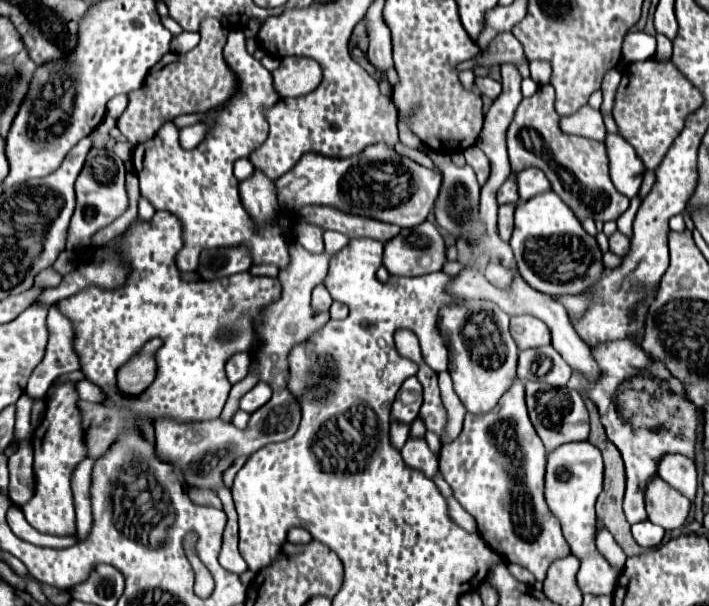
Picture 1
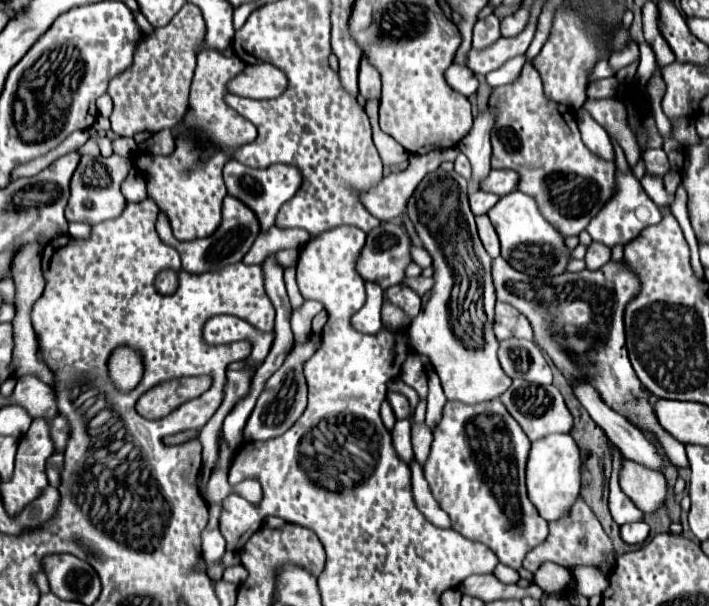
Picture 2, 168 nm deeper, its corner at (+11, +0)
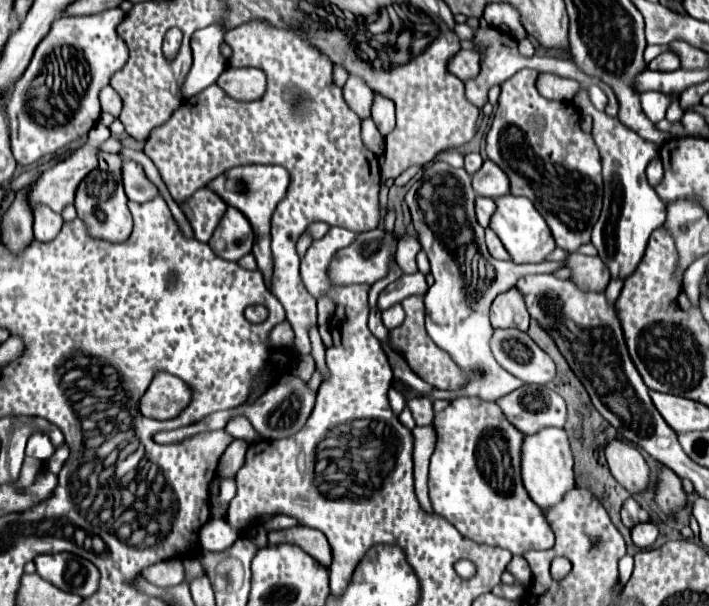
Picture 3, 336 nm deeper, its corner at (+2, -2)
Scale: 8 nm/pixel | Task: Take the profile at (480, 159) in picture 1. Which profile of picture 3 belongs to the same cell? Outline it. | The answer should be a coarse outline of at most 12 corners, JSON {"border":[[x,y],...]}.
{"border":[[468,153],[464,169],[472,175],[482,167],[480,153]]}

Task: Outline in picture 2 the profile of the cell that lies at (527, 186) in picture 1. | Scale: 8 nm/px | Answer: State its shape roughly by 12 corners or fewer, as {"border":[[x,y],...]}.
{"border":[[495,171],[481,189],[503,197],[517,189],[515,171]]}

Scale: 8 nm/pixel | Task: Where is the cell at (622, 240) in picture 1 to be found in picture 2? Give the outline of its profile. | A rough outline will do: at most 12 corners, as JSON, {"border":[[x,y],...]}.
{"border":[[591,243],[585,255],[587,269],[603,267],[611,249]]}

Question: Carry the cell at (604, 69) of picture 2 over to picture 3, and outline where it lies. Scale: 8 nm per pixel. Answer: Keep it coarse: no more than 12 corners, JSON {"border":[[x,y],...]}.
{"border":[[586,90],[604,207],[592,231],[612,279],[642,261],[666,203],[646,179],[658,155]]}

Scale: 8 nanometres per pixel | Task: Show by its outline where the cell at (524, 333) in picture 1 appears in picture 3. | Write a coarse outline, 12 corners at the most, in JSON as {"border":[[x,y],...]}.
{"border":[[508,289],[490,305],[492,327],[528,329],[522,293]]}

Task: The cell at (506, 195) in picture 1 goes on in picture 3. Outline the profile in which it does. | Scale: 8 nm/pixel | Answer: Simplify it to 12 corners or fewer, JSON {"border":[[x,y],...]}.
{"border":[[476,197],[476,217],[486,229],[494,213],[494,201]]}

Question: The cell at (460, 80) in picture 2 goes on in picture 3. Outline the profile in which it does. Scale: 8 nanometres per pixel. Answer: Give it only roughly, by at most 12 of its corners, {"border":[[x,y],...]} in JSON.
{"border":[[460,49],[448,69],[462,81],[480,71],[478,51]]}

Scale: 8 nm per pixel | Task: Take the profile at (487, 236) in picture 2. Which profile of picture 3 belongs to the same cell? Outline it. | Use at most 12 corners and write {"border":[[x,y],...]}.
{"border":[[486,229],[486,247],[494,259],[510,259],[492,229]]}

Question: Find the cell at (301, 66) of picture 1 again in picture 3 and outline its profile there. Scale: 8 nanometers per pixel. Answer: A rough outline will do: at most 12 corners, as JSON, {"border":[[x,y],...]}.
{"border":[[228,67],[218,87],[236,101],[260,99],[266,75],[252,67]]}

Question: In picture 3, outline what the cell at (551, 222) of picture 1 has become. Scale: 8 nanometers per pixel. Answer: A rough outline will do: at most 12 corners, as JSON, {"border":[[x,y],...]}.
{"border":[[526,197],[496,199],[490,229],[514,263],[542,263],[554,237]]}

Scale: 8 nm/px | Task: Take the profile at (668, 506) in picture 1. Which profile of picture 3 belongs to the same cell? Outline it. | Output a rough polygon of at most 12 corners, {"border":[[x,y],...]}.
{"border":[[632,443],[604,447],[610,473],[628,493],[650,485],[650,467]]}

